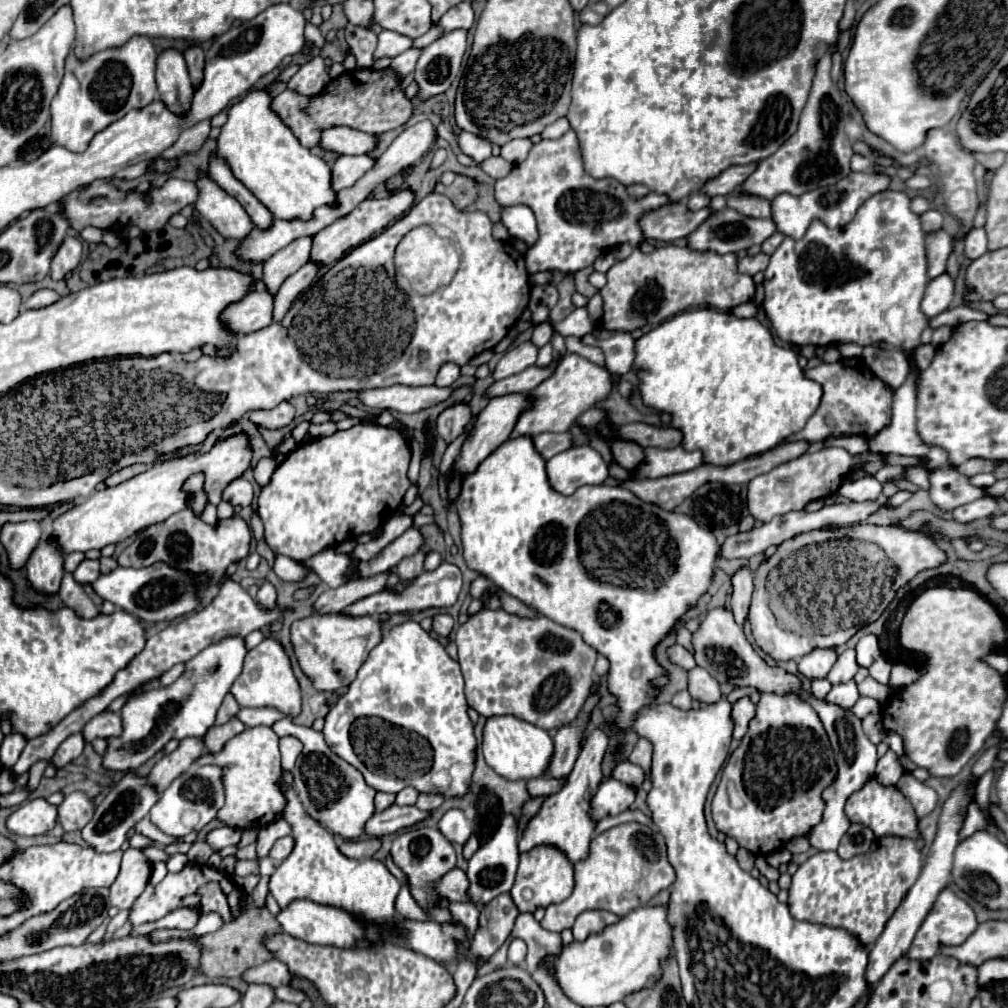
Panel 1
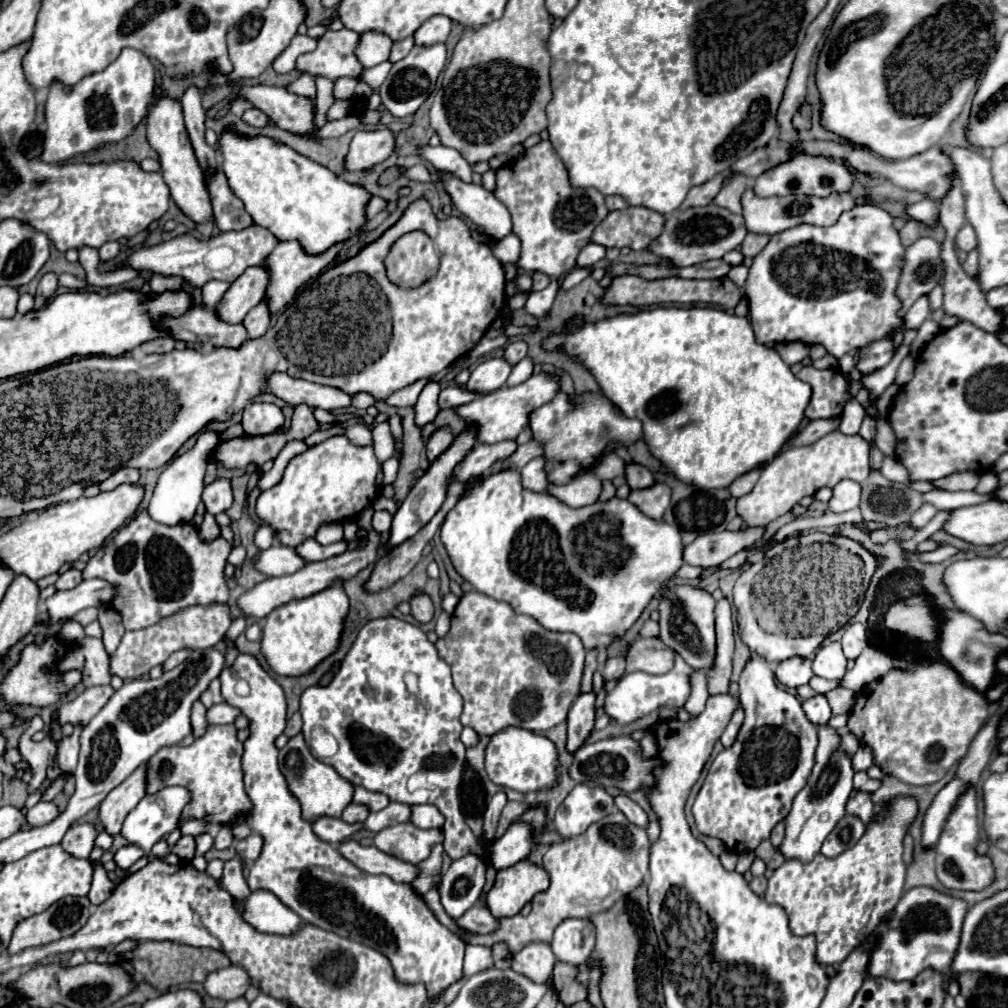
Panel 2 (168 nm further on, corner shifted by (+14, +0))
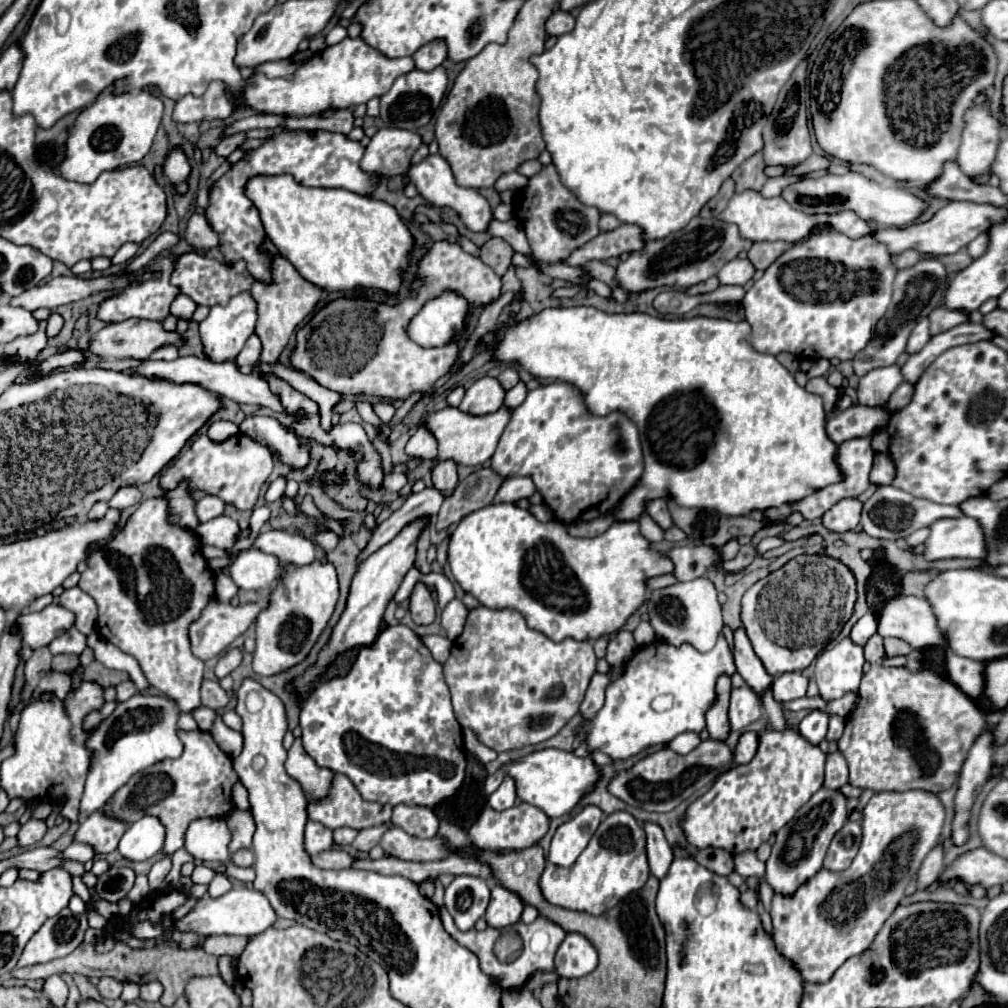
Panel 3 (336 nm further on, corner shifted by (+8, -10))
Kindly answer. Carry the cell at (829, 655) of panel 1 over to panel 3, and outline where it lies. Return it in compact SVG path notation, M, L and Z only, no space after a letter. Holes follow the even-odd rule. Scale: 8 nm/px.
M800 671L782 673L772 683L772 693L778 703L800 699L806 695L806 691L808 691L808 677L804 677Z

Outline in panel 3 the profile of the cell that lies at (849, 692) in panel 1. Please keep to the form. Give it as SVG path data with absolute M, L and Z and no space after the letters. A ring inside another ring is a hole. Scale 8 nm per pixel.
M814 709L810 711L798 725L798 731L802 737L806 737L810 743L818 745L824 737L826 737L826 731L828 731L828 715L820 709Z

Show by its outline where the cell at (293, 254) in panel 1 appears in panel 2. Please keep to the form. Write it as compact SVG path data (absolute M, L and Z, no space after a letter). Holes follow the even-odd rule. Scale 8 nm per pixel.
M246 269L216 303L216 315L226 323L242 323L246 313L264 299L264 285L268 285L264 269Z

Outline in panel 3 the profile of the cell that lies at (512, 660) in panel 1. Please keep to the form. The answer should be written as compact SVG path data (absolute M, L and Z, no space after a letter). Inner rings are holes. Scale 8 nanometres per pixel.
M476 607L468 613L468 619L466 619L466 625L464 625L464 631L454 639L452 643L452 651L450 651L450 657L446 659L444 663L444 677L446 677L446 683L450 687L450 693L452 693L452 705L454 705L454 713L456 713L456 719L458 723L464 727L464 729L472 729L478 739L488 745L490 749L494 751L508 751L508 749L518 749L518 747L524 747L526 743L528 745L538 745L550 737L554 737L576 713L578 713L578 707L580 707L580 701L584 699L584 693L586 693L586 687L590 685L590 679L592 675L596 673L596 655L594 655L594 649L592 649L592 643L590 641L576 641L576 639L564 639L560 643L554 643L552 639L548 639L546 635L530 629L526 625L526 619L514 611L514 609L488 609L488 607Z

